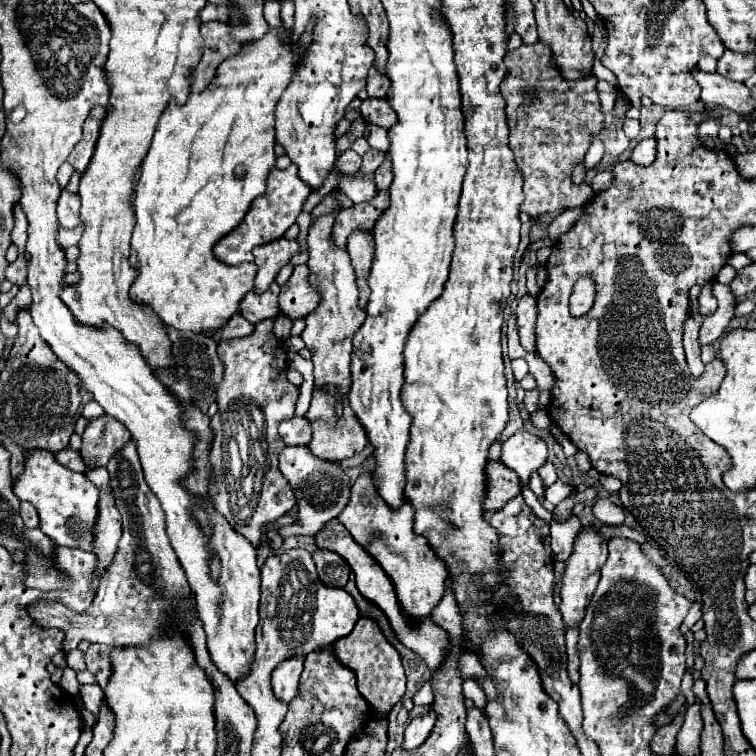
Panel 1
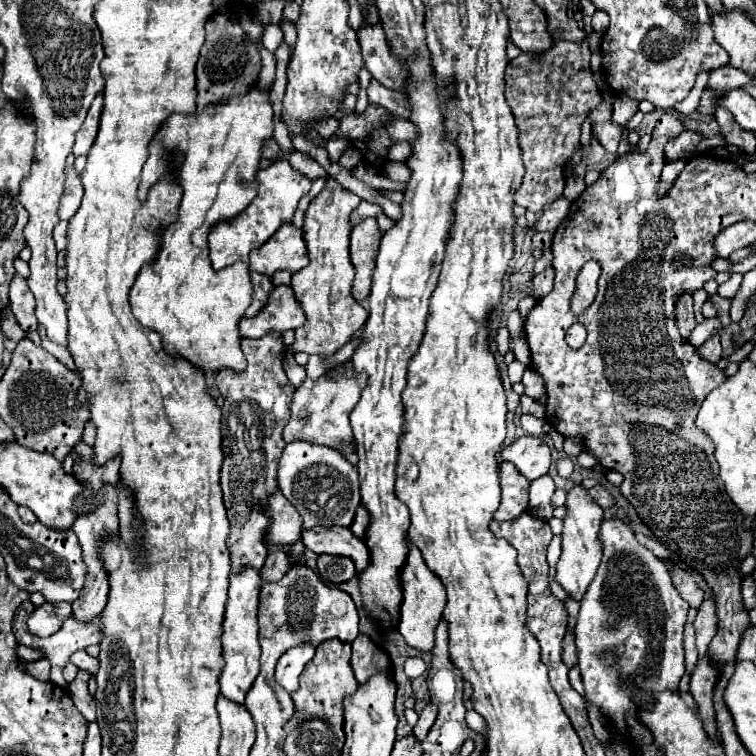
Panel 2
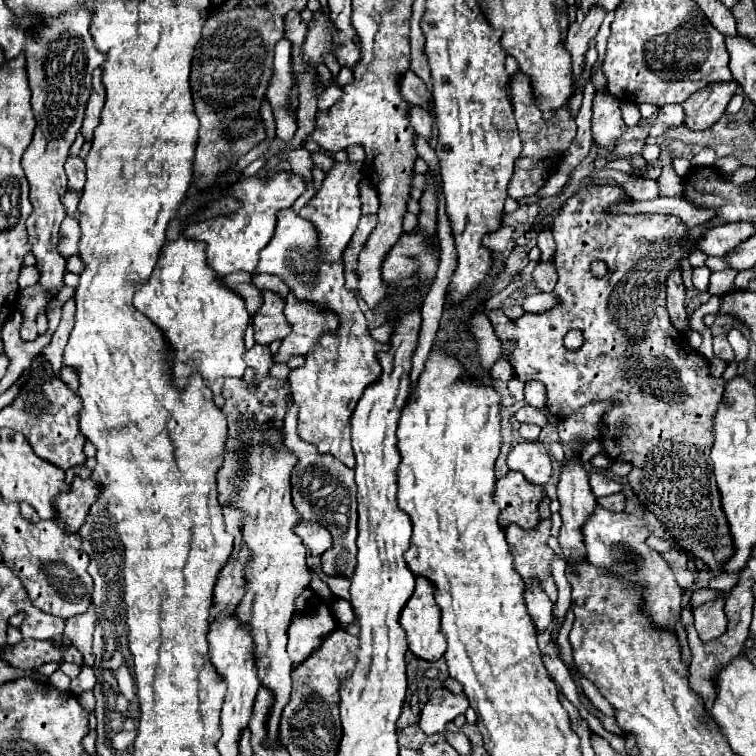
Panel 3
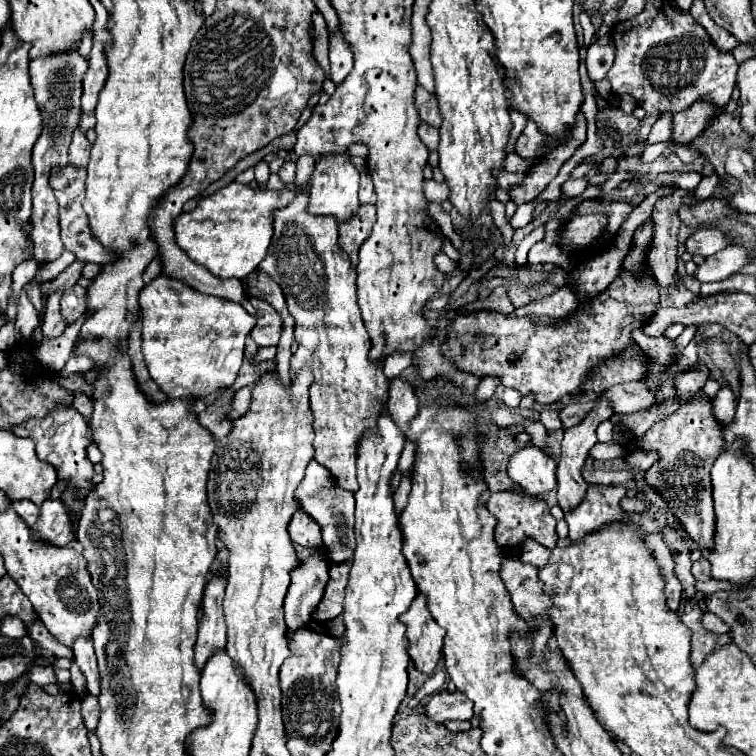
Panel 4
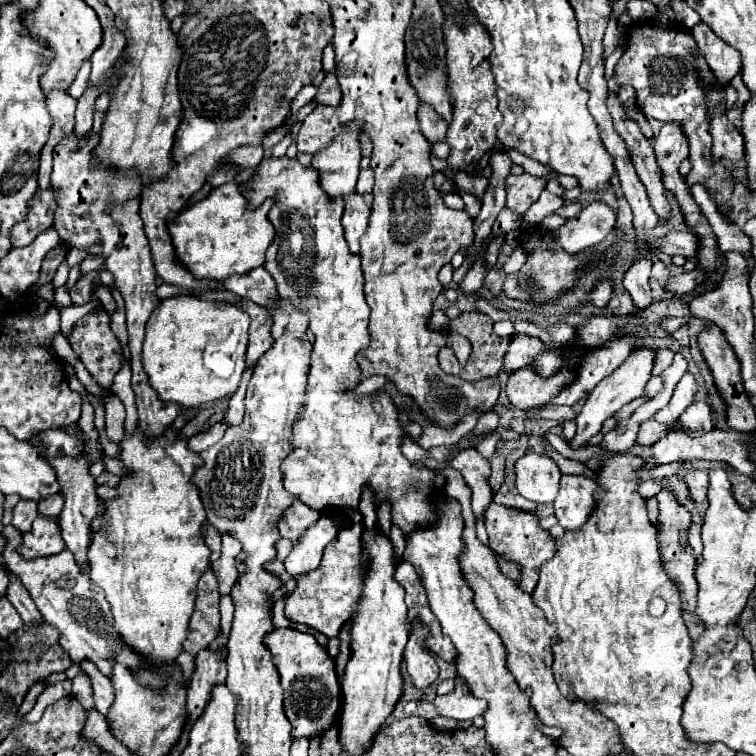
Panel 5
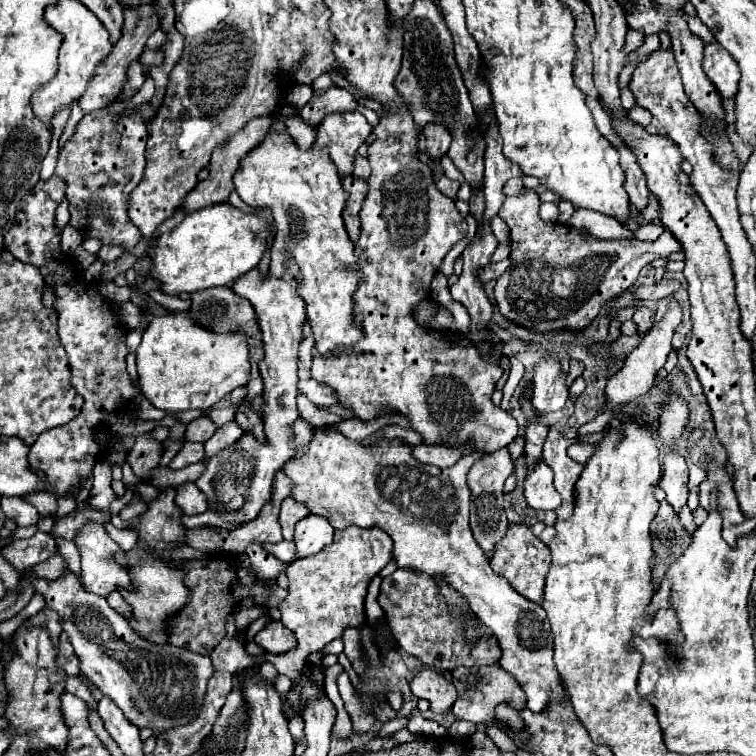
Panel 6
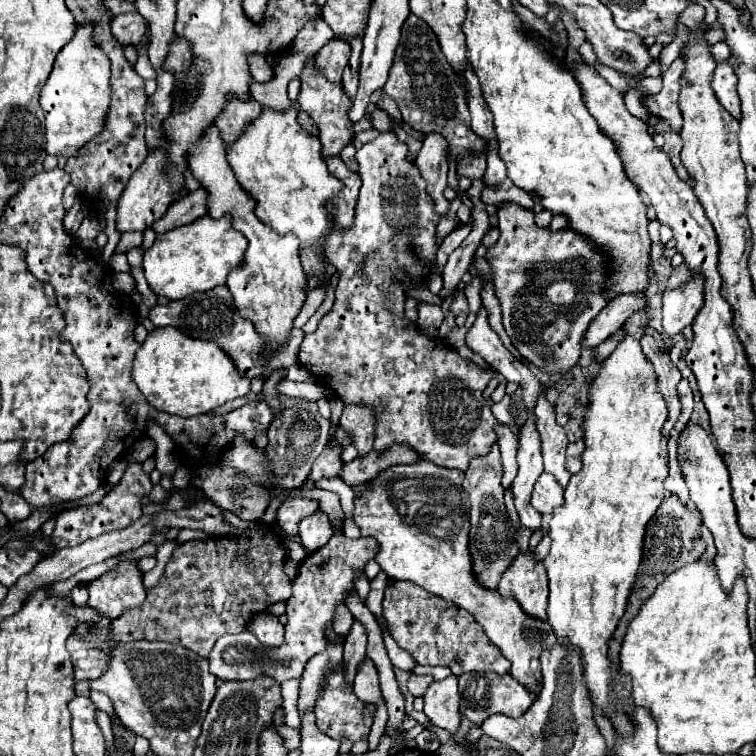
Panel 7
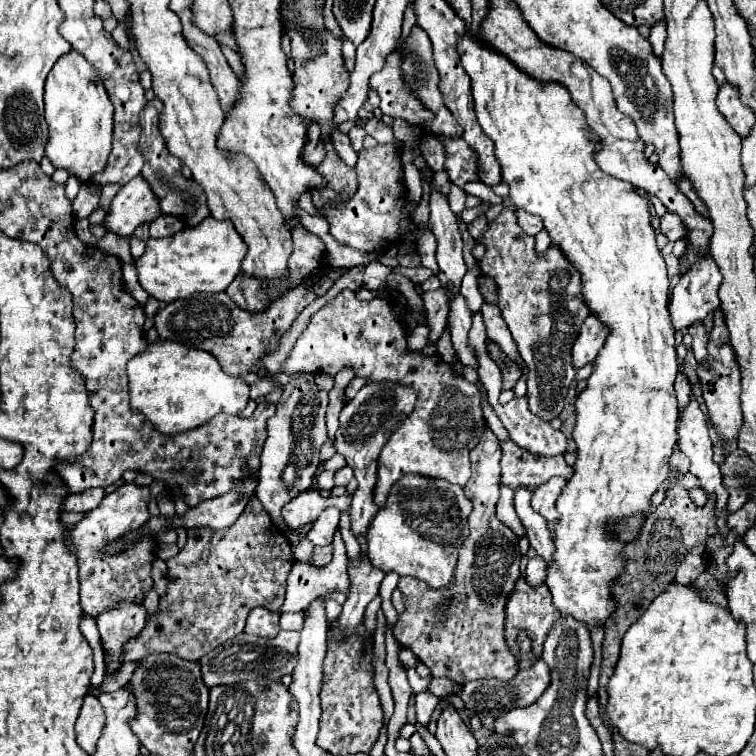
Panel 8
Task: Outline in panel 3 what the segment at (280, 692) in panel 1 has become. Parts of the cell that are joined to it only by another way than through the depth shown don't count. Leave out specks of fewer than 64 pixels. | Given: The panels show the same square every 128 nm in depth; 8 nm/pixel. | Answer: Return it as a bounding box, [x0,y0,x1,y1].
[288,610,336,668]

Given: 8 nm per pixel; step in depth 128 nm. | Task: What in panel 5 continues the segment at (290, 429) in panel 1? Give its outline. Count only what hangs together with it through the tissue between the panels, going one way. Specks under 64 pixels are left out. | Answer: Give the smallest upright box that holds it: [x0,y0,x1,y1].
[242,158,436,536]

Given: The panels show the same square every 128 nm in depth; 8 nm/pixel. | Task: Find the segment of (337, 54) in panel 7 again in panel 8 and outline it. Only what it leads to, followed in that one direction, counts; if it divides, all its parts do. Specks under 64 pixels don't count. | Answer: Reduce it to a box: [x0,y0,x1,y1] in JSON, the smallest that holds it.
[342,40,356,72]

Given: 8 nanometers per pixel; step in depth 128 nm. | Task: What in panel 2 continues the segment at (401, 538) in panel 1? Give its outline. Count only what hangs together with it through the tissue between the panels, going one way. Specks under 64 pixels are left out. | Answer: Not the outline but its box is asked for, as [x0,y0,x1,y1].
[350,504,446,650]

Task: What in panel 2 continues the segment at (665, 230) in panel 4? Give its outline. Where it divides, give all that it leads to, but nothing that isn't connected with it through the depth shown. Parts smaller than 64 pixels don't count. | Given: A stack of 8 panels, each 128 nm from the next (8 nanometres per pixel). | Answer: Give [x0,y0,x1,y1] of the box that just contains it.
[676,294,696,340]

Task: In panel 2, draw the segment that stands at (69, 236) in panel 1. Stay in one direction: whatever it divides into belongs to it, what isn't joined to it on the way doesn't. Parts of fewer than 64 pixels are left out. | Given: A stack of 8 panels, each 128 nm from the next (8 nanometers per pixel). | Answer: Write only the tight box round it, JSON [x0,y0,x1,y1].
[54,222,68,250]

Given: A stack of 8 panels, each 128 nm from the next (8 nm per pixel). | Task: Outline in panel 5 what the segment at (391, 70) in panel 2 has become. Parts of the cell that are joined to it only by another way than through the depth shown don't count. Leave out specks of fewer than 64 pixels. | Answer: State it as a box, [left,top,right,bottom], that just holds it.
[418,102,448,142]

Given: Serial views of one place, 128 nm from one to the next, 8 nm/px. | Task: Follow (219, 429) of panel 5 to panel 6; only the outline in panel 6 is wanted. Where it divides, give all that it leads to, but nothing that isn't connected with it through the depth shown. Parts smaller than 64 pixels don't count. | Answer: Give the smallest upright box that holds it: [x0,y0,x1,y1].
[170,442,204,470]

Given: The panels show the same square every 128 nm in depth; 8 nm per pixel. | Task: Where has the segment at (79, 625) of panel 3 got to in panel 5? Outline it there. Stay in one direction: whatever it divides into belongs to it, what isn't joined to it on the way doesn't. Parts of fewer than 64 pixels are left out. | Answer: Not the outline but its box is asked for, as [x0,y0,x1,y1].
[80,658,112,716]

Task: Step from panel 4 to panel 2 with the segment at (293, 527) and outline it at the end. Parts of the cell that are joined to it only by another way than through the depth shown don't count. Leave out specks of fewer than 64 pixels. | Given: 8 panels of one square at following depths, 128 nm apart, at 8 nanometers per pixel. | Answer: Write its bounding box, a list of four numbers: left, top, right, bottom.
[302,526,370,574]

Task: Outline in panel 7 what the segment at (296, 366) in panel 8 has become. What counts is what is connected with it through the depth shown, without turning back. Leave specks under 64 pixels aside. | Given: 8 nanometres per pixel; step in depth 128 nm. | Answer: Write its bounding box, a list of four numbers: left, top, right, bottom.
[298,130,498,470]

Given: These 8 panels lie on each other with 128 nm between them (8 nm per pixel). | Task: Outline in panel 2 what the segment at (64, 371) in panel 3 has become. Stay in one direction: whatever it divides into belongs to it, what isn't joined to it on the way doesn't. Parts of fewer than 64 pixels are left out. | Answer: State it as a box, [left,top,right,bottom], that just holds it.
[38,325,76,371]

